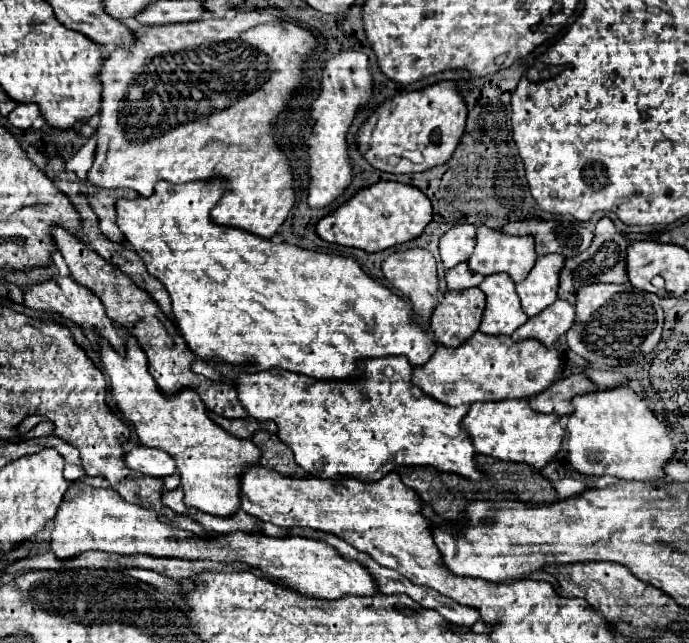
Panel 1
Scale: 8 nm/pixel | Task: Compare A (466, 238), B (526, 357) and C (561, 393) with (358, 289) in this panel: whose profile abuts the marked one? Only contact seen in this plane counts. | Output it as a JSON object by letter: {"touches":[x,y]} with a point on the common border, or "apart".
{"A":"apart","B":{"touches":[428,359]},"C":"apart"}

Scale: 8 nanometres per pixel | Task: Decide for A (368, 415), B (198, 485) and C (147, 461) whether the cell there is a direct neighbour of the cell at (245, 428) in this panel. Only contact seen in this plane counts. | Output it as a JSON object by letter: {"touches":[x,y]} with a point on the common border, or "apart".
{"A":{"touches":[266,420]},"B":{"touches":[224,429]},"C":"apart"}

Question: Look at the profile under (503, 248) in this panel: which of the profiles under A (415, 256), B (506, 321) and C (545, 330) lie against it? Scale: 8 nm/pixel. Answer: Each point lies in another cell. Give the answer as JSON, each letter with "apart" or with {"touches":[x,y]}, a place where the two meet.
{"A":"apart","B":{"touches":[503,273]},"C":"apart"}

